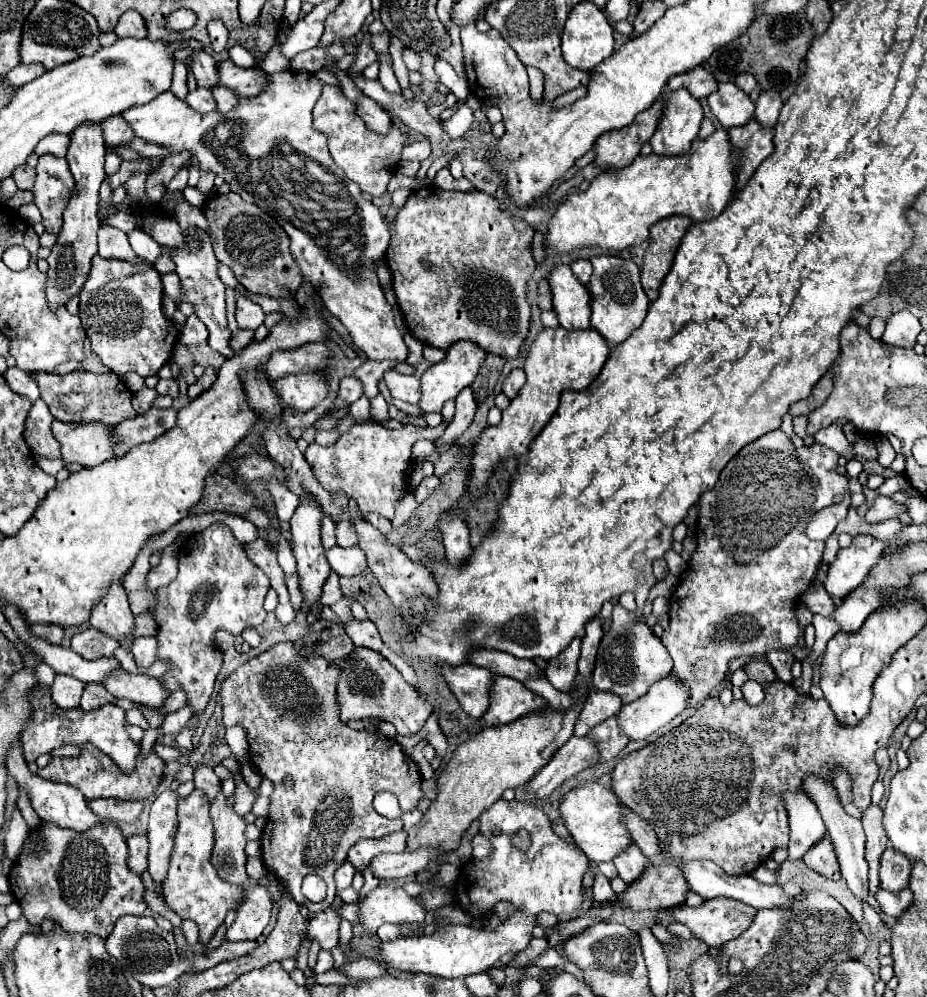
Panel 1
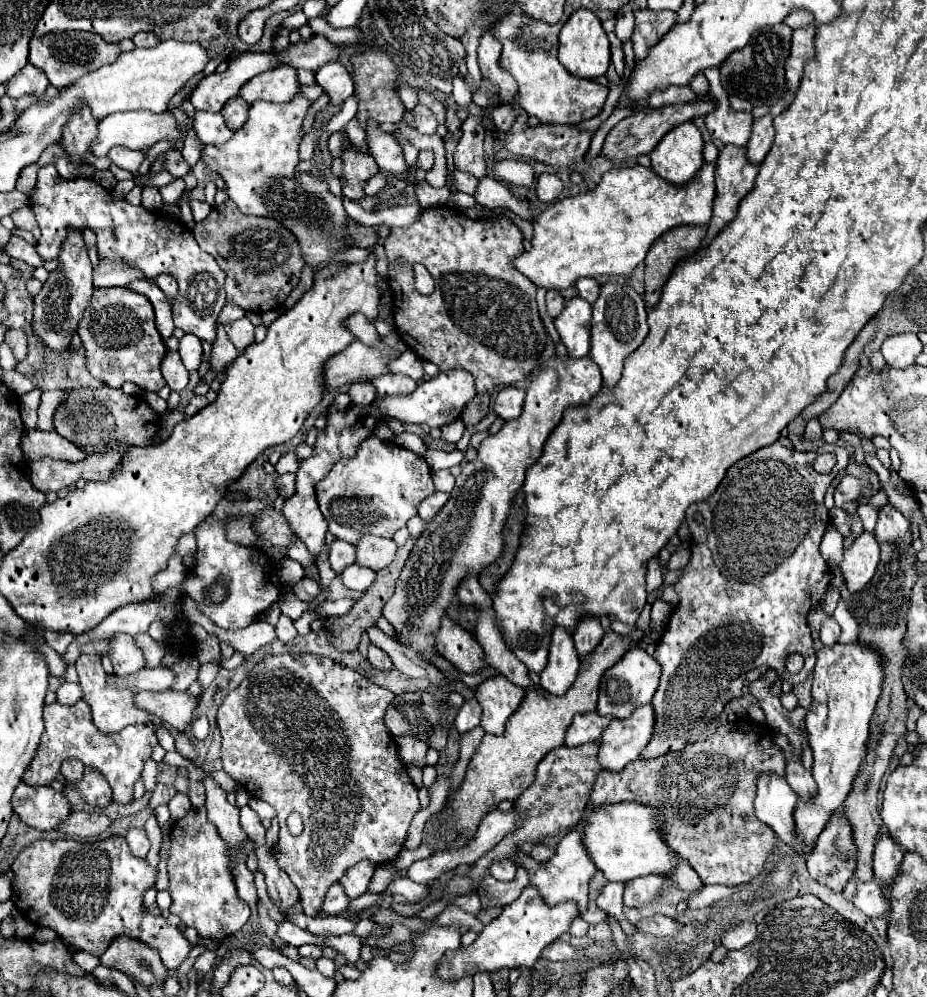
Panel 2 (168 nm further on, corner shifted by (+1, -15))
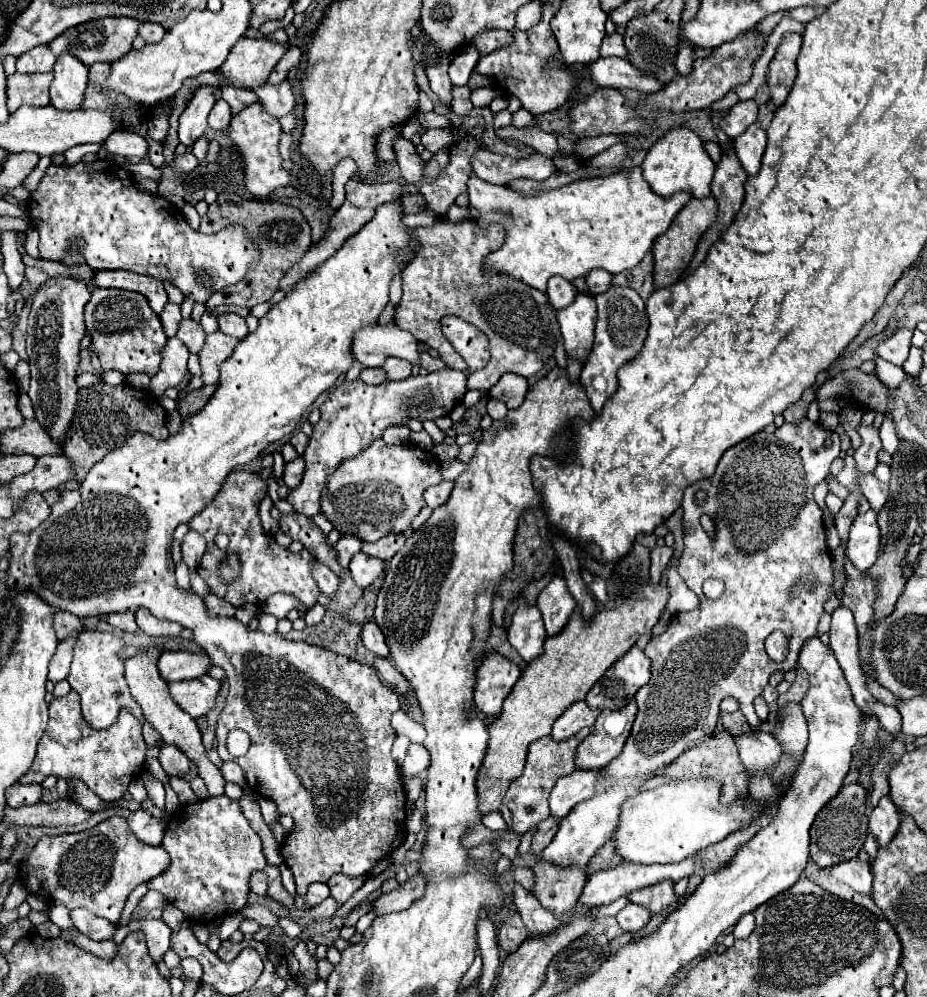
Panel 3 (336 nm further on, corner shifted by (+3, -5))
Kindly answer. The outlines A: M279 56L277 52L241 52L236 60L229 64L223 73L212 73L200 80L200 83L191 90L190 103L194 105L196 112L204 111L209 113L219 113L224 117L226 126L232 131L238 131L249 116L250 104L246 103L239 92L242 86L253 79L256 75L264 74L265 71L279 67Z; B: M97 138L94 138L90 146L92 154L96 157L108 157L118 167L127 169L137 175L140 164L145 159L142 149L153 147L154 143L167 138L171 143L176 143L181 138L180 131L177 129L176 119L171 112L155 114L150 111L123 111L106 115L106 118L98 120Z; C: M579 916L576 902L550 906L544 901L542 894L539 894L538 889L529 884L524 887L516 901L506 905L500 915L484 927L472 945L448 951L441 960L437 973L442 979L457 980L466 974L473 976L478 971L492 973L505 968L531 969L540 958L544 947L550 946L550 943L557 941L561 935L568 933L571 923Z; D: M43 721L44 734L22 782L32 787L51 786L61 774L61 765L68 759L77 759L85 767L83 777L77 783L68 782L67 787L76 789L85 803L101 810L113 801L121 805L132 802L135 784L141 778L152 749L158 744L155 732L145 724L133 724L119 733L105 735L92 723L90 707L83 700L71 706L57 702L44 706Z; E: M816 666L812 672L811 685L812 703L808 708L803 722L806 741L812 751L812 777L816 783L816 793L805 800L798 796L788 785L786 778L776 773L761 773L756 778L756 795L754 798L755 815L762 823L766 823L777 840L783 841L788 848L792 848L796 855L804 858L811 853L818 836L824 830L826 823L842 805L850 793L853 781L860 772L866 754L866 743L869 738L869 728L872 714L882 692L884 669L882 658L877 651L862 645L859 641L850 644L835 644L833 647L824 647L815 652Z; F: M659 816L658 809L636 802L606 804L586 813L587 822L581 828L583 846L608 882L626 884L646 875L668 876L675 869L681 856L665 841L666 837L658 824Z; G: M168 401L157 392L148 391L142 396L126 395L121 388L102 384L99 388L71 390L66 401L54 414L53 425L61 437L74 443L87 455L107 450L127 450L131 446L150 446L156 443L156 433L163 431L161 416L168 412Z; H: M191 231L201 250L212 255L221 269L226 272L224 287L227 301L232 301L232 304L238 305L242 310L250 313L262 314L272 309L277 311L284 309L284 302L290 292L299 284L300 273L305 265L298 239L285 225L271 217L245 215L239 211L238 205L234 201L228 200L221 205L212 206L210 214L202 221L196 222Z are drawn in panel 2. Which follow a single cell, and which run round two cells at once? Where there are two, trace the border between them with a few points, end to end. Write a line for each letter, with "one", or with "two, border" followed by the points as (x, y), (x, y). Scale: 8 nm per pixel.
A: two, border (238, 96), (232, 97), (219, 111)
B: two, border (141, 150), (116, 145), (107, 155)
C: one
D: two, border (85, 768), (94, 768), (103, 777), (111, 790), (112, 801)
E: two, border (799, 796), (792, 814), (793, 829), (802, 844), (800, 855)
F: one
G: two, border (142, 396), (149, 406), (161, 415)
H: one

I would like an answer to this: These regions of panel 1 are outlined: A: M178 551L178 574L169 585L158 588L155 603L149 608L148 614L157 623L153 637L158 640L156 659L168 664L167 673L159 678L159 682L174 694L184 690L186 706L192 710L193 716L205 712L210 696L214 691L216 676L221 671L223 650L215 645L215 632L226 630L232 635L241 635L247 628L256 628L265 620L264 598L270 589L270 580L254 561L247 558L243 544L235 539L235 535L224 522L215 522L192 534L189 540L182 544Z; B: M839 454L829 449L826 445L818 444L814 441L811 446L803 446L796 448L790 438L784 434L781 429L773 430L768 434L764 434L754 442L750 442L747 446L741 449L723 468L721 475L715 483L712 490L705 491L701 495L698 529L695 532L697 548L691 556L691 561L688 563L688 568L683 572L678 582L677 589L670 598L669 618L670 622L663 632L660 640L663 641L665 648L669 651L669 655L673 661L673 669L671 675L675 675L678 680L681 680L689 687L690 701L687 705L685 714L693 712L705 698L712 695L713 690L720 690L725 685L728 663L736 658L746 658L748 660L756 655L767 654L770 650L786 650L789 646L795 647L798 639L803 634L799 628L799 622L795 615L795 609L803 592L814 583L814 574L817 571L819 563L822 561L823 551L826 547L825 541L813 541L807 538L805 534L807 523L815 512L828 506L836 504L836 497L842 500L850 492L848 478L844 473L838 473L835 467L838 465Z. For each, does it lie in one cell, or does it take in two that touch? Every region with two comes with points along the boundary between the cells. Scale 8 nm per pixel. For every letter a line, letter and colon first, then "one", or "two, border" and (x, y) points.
A: one
B: one

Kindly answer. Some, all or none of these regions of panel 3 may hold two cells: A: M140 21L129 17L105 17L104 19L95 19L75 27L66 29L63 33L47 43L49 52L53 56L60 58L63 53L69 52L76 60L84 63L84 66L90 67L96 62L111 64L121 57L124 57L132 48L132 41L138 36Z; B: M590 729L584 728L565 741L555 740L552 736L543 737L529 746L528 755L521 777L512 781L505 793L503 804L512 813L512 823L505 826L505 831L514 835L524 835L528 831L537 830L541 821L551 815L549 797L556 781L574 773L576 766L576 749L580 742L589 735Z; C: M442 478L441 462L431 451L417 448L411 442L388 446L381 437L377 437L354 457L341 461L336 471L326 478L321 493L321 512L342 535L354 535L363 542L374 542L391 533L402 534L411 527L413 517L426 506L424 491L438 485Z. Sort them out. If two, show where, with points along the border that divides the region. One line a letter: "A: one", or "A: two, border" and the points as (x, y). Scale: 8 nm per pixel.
A: one
B: one
C: one

